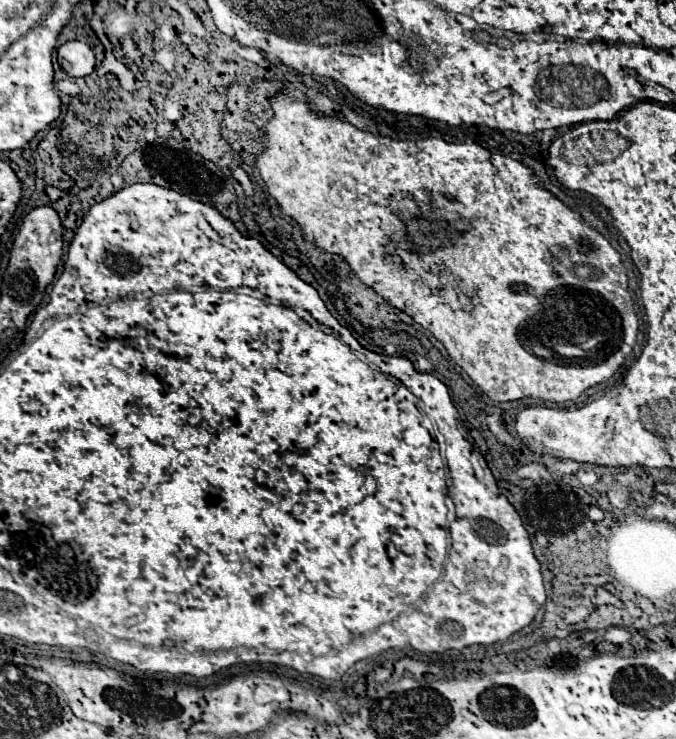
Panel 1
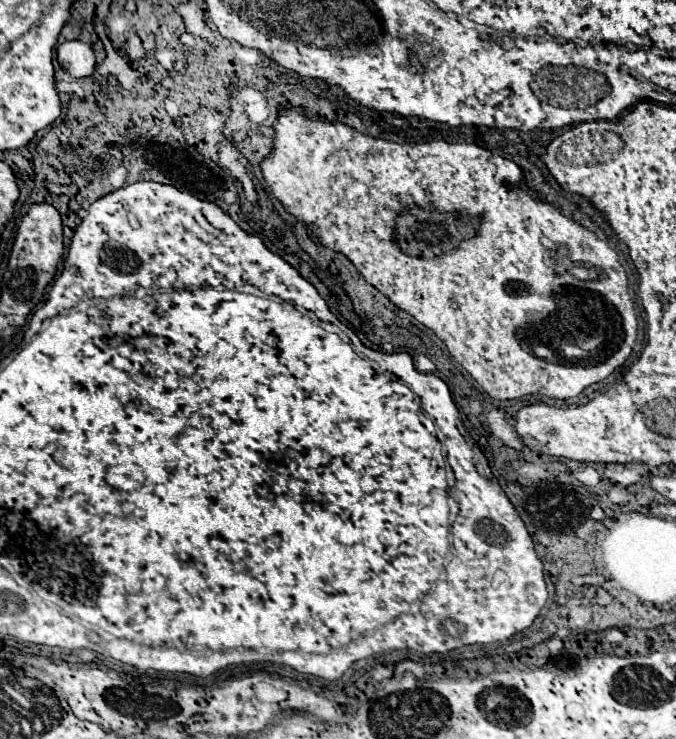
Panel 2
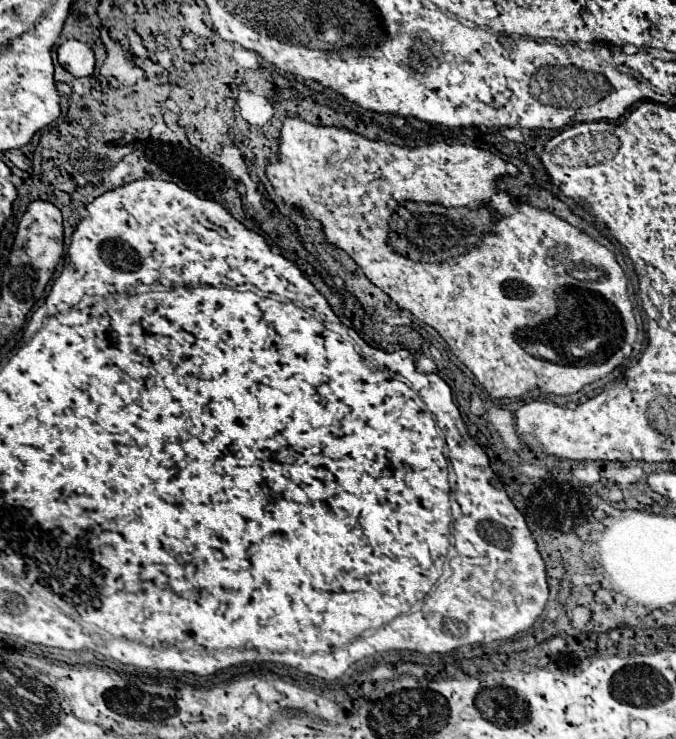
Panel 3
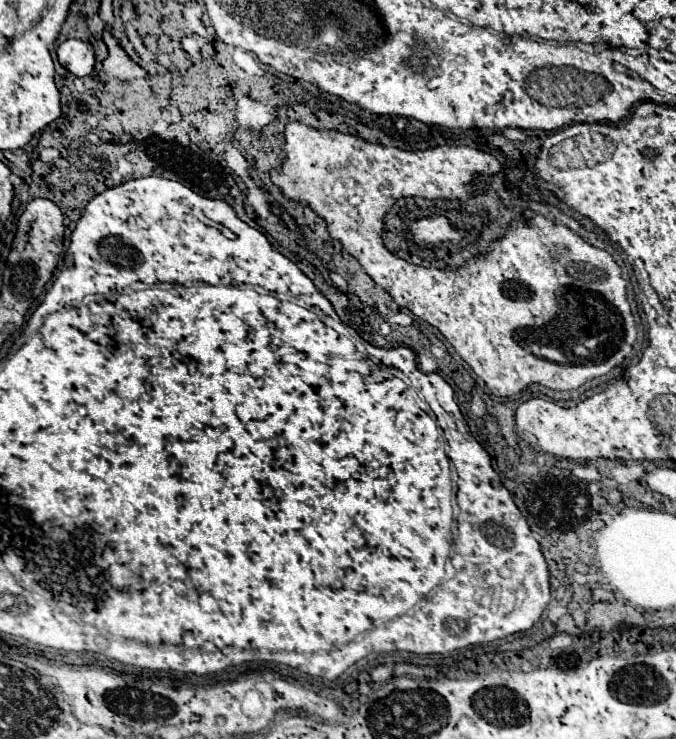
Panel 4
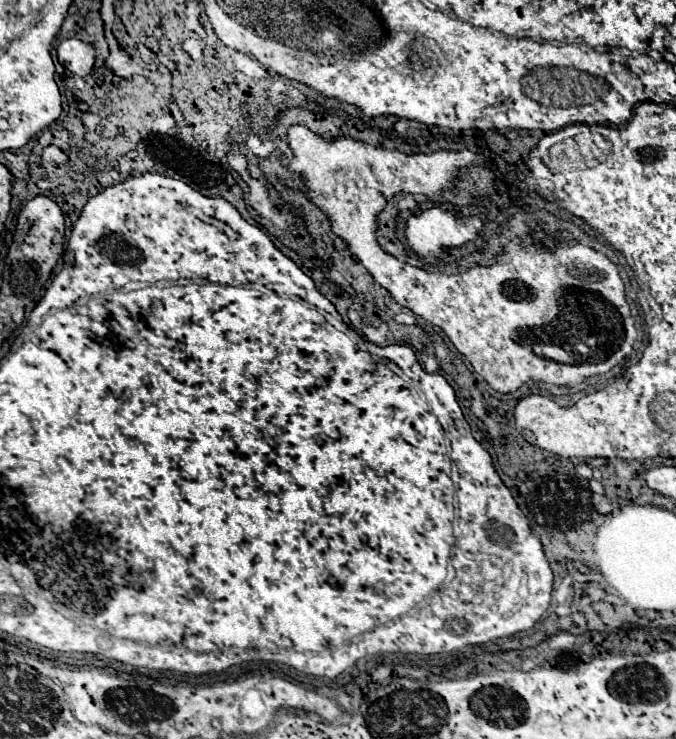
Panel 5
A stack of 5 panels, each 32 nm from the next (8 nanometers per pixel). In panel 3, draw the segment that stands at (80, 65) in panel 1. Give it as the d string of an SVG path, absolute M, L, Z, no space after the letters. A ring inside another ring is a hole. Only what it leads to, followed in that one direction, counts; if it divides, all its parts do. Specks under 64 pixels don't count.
M66 40L58 46L58 62L72 76L90 76L94 70L94 50L90 48L90 44Z

